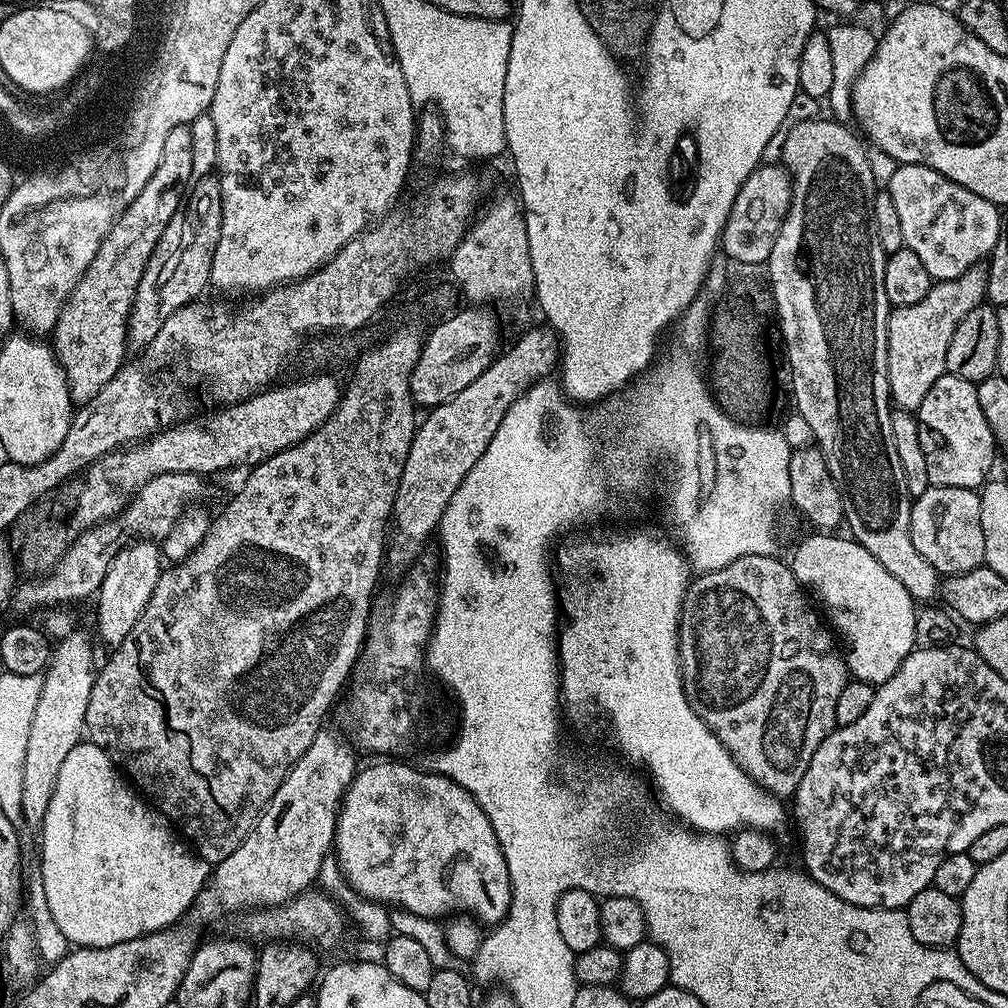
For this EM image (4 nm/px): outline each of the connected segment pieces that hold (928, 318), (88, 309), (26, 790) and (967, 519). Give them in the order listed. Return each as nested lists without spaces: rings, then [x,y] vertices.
[[[975,268],[953,280],[942,280],[933,283],[932,288],[922,298],[922,302],[914,302],[914,306],[892,308],[888,314],[888,394],[891,403],[897,409],[915,413],[922,406],[922,398],[930,391],[930,386],[938,382],[938,378],[946,375],[946,350],[954,330],[962,318],[978,307],[986,296],[986,274],[983,269]]]
[[[187,124],[176,126],[166,135],[166,142],[162,149],[162,158],[158,168],[142,192],[130,202],[127,210],[113,224],[108,231],[94,262],[86,270],[86,274],[78,282],[68,298],[67,304],[60,309],[56,320],[56,340],[54,350],[64,365],[64,372],[68,375],[68,388],[72,391],[73,401],[83,406],[92,400],[106,382],[110,382],[126,363],[128,348],[130,349],[130,335],[128,332],[128,318],[132,313],[132,303],[136,298],[138,284],[150,258],[154,254],[166,226],[181,211],[186,199],[189,184],[192,182],[192,167],[194,166],[194,150]]]
[[[64,638],[52,649],[52,659],[43,672],[44,686],[38,700],[38,707],[34,710],[34,722],[30,722],[30,738],[26,741],[26,766],[22,766],[22,812],[20,820],[28,832],[39,833],[44,827],[46,810],[54,794],[54,786],[58,782],[58,770],[62,770],[62,762],[66,762],[66,754],[74,750],[74,746],[81,743],[85,735],[84,713],[82,710],[90,702],[90,690],[96,681],[98,659],[92,653],[92,644],[88,640],[72,640]]]
[[[942,486],[941,488],[929,487],[921,496],[912,501],[910,514],[910,538],[914,542],[914,550],[934,566],[934,570],[945,577],[961,576],[970,570],[984,564],[986,545],[982,539],[982,506],[980,505],[979,491],[971,488],[955,488]]]

